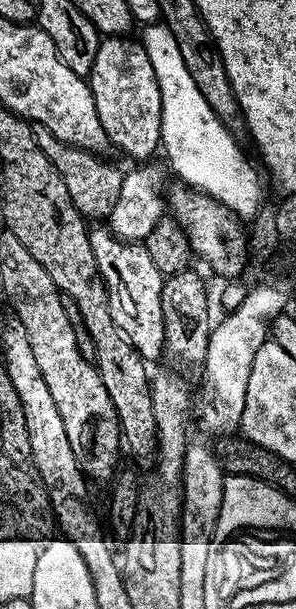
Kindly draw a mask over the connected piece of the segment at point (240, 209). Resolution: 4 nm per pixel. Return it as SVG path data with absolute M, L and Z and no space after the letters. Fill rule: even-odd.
M159 21L141 28L140 42L145 47L156 69L156 81L160 85L162 98L162 141L161 150L166 150L169 170L179 175L179 180L207 179L214 183L212 194L217 203L230 208L238 217L251 217L263 206L262 187L258 184L258 171L246 160L244 152L238 148L239 140L212 113L208 101L196 89L184 57L180 57L180 48L176 46L176 37Z

